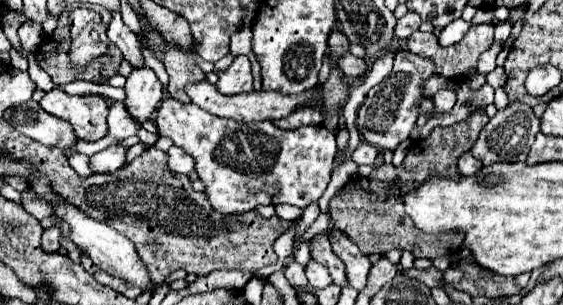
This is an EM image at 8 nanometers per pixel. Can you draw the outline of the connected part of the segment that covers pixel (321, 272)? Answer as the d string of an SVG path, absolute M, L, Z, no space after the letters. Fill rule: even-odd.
M317 261L307 265L305 275L307 275L307 279L309 279L309 285L315 287L315 289L323 289L323 287L333 285L333 279L331 279L331 275L327 273L327 267L323 267L323 265L317 263Z

